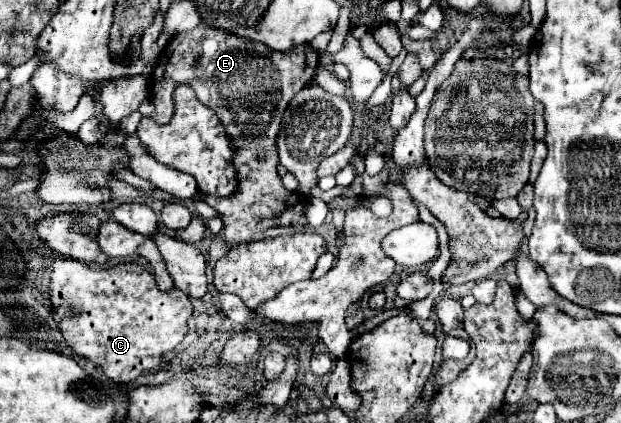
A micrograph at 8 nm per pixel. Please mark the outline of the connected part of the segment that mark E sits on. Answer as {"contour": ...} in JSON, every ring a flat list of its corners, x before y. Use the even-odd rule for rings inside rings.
{"contour":[[198,23,198,27,194,27,188,37,176,39,174,35,158,57,152,73,152,119,158,125,168,125,174,115,174,89,178,85,190,85,196,91,198,101,216,111,220,123,226,129,226,135,234,145,238,191,228,197,198,193,202,201,218,211,224,223,224,241,228,245,252,241,258,233,278,225,280,215,290,209,292,193,284,189,276,171,276,137,286,105,302,87,312,81,316,67,318,53,310,45,298,45,290,51,278,53,262,43,242,39,206,23]]}

